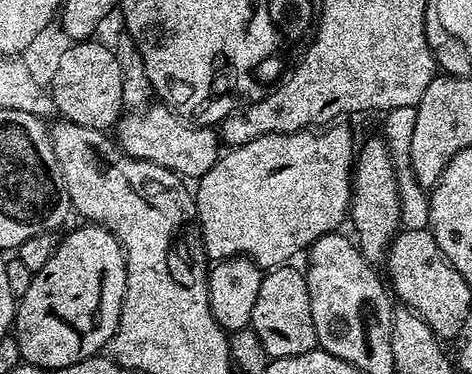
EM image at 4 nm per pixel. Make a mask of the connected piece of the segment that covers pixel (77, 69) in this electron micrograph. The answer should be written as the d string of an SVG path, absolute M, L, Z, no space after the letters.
M76 41L66 49L50 84L50 92L63 118L90 129L107 132L115 128L122 112L121 70L111 46L96 41Z

